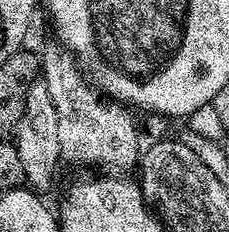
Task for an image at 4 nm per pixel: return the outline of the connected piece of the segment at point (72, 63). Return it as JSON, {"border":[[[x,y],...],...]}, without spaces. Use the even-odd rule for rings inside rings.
{"border":[[[50,49],[40,57],[40,77],[52,95],[59,120],[62,161],[91,165],[94,171],[130,171],[139,164],[138,125],[125,104],[107,99],[90,84],[78,60],[69,51]]]}

